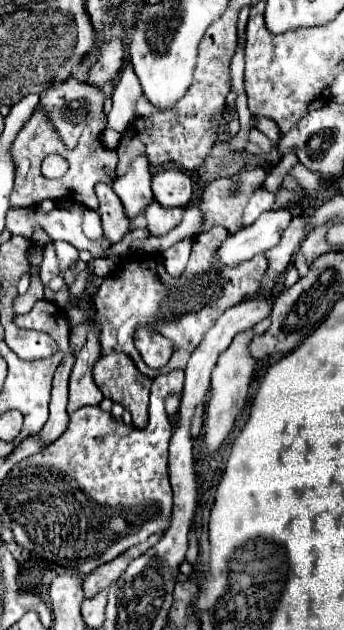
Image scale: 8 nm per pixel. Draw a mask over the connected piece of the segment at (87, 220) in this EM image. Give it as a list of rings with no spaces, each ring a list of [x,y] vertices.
[[[86,210],[86,214],[84,214],[84,234],[86,234],[90,240],[100,240],[100,242],[106,246],[106,250],[108,250],[110,242],[108,242],[106,236],[102,234],[102,224],[100,224],[98,212]]]

